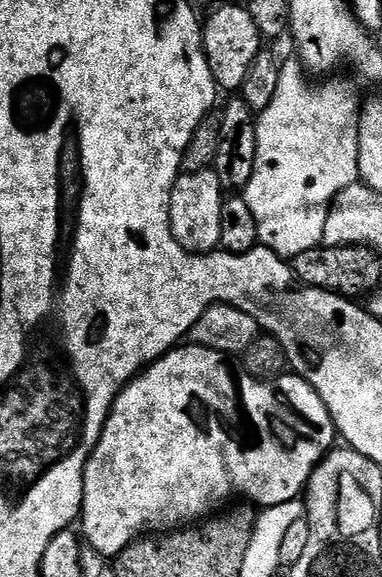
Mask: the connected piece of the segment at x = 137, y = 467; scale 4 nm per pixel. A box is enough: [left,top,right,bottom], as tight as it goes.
[80,346,338,558]

